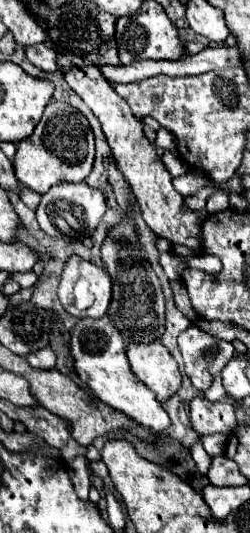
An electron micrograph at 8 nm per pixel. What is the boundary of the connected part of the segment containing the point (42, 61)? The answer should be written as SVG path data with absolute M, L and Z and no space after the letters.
M41 43L41 45L35 45L35 47L27 47L25 49L27 53L27 59L39 67L41 71L45 73L61 73L61 65L57 63L57 51L53 47L49 47L47 43Z

